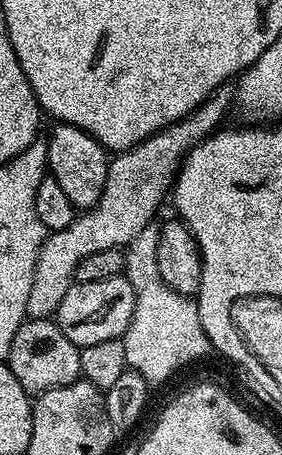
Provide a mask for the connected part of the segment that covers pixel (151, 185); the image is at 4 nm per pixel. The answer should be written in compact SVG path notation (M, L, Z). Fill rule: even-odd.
M234 83L222 84L201 106L197 106L185 118L178 120L159 132L153 133L148 140L143 140L127 152L120 152L110 157L107 165L107 181L101 198L92 208L80 211L65 230L50 233L43 241L41 250L35 259L33 270L33 286L29 290L27 316L33 320L45 320L54 317L57 306L61 306L61 298L71 289L75 280L77 266L89 254L97 254L101 250L126 249L127 245L145 230L156 219L155 211L163 200L163 195L173 188L179 165L184 156L195 145L220 131L227 110L235 101Z

